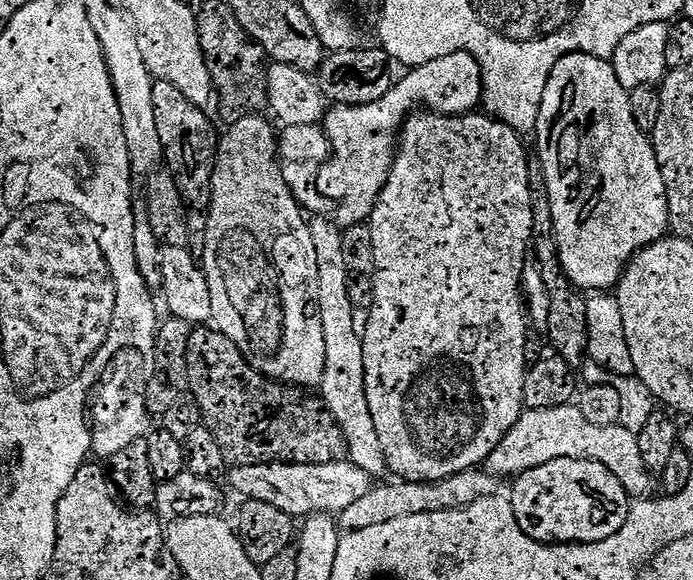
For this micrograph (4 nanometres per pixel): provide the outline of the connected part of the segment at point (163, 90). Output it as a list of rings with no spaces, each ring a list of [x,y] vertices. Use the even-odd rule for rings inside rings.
[[[155,81],[152,86],[154,110],[150,119],[156,124],[156,133],[160,139],[162,160],[167,171],[172,173],[176,184],[185,197],[205,195],[212,178],[212,162],[216,159],[218,131],[208,121],[208,112],[195,108],[170,82]]]

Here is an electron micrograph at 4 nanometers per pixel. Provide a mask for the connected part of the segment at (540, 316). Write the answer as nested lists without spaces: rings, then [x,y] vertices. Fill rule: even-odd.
[[[551,243],[529,247],[524,258],[522,292],[526,297],[526,310],[530,315],[530,324],[548,339],[551,351],[566,363],[579,366],[585,363],[588,347],[588,327],[586,326],[586,300],[566,278],[556,249]],[[537,247],[537,248],[536,248]]]

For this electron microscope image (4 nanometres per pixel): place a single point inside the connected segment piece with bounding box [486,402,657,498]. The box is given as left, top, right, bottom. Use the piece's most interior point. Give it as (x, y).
(541, 435)

